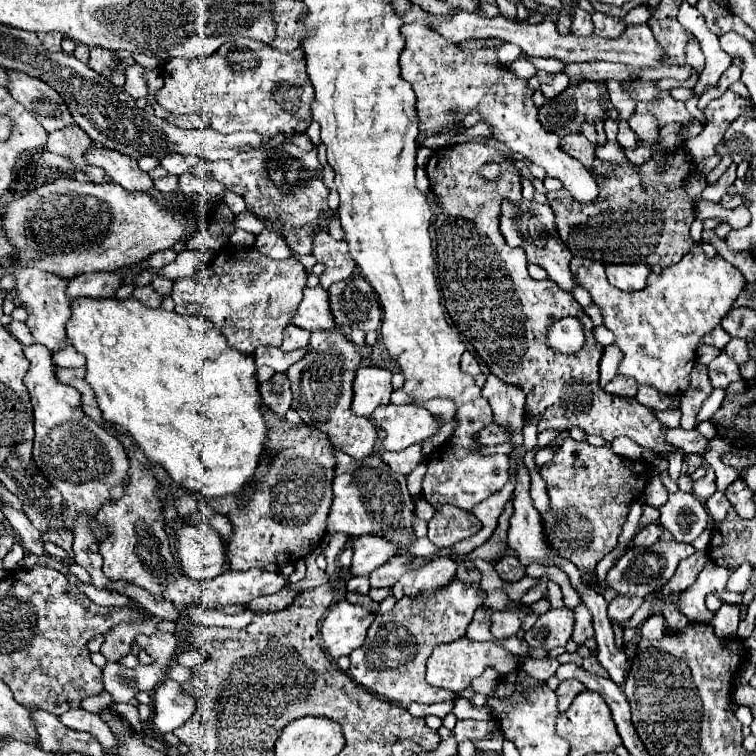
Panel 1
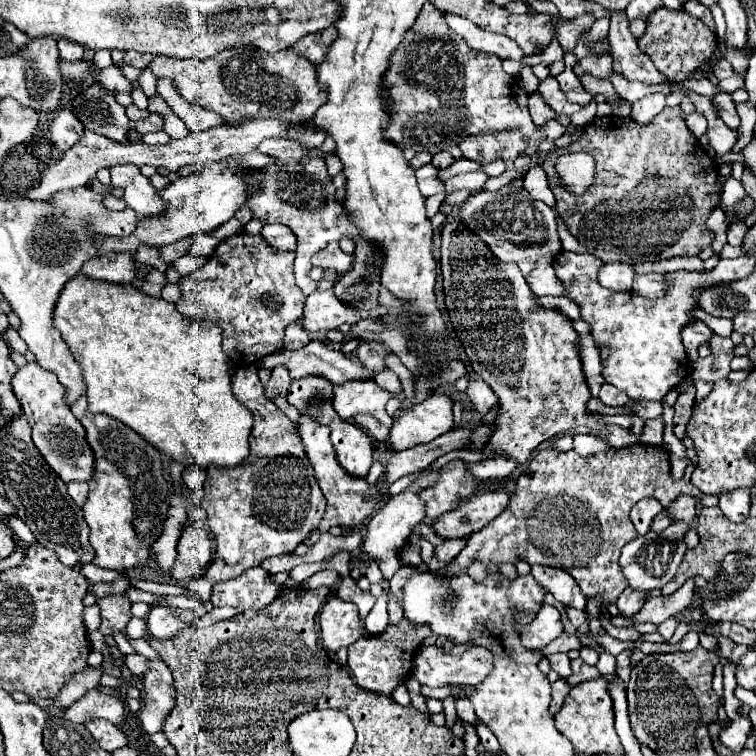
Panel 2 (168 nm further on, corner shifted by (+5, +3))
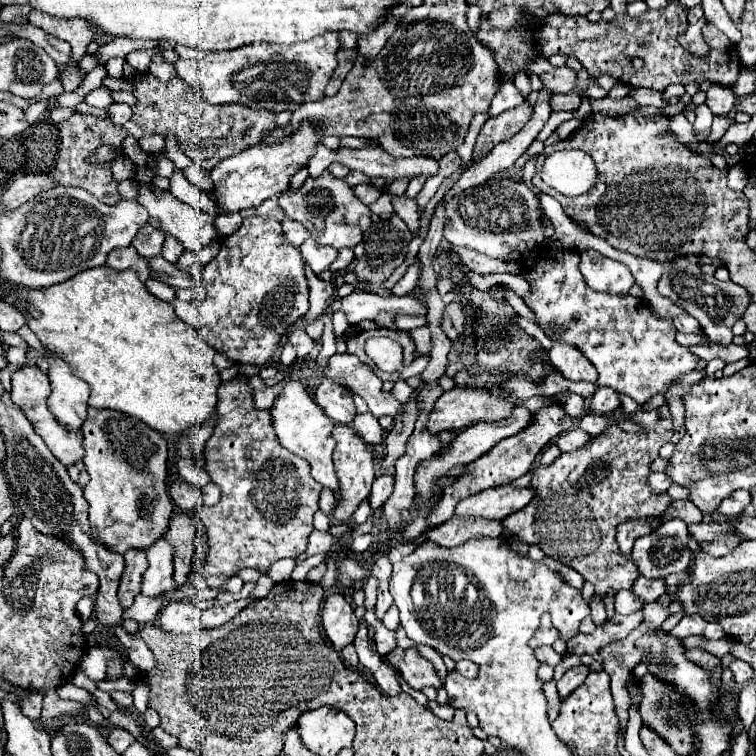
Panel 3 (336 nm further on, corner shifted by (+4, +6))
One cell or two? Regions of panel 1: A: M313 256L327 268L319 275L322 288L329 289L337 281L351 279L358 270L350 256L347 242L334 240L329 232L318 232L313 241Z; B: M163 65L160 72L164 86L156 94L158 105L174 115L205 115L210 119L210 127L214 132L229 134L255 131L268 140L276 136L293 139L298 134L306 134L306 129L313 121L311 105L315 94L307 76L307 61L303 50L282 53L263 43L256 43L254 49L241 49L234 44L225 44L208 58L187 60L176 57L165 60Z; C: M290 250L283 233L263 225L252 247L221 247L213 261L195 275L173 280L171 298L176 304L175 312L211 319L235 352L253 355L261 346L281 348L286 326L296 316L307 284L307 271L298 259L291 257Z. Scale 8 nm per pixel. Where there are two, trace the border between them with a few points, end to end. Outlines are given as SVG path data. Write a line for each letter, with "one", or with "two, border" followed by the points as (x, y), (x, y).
A: one
B: one
C: two, border (253, 245), (260, 252), (264, 252), (272, 258), (282, 259), (290, 257)

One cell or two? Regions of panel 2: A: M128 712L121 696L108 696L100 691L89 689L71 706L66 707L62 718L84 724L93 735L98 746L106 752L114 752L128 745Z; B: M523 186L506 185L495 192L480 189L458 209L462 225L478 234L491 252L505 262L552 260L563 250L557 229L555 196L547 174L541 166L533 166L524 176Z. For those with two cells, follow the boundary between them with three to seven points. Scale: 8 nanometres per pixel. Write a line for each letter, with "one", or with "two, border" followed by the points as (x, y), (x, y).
A: two, border (83, 723), (89, 719), (103, 718), (124, 731)
B: two, border (522, 186), (535, 198), (544, 201), (553, 208)

